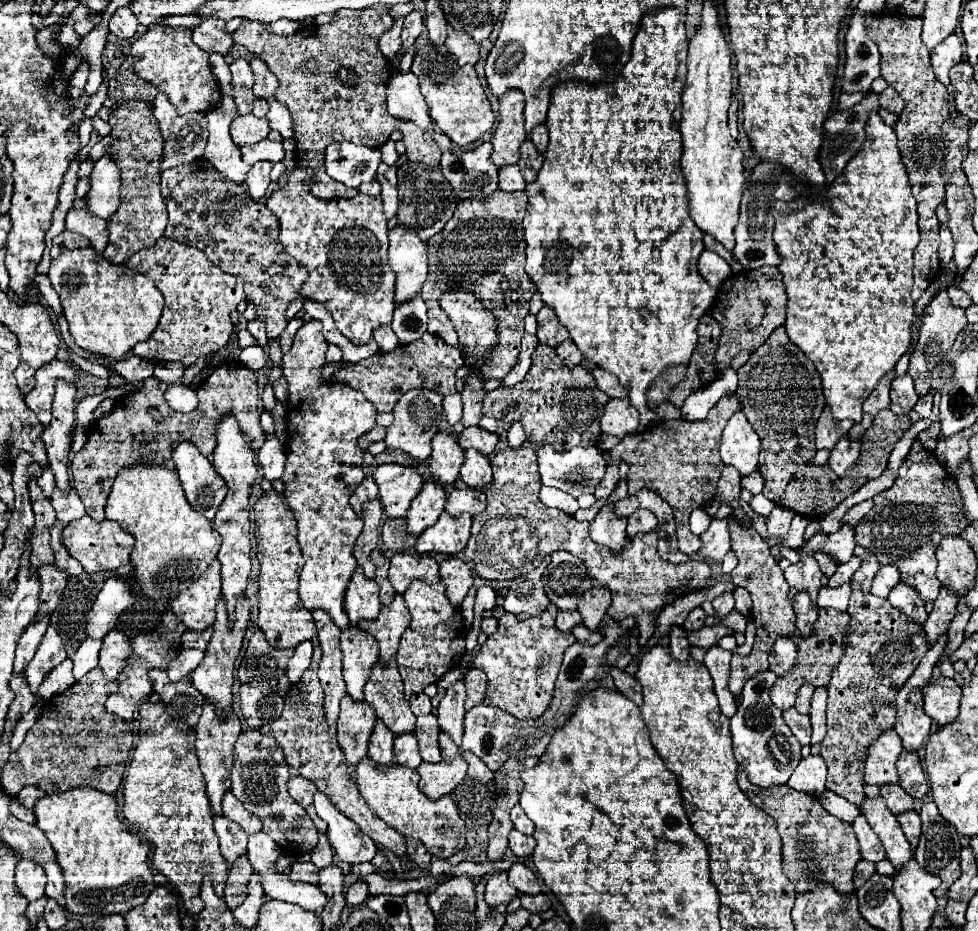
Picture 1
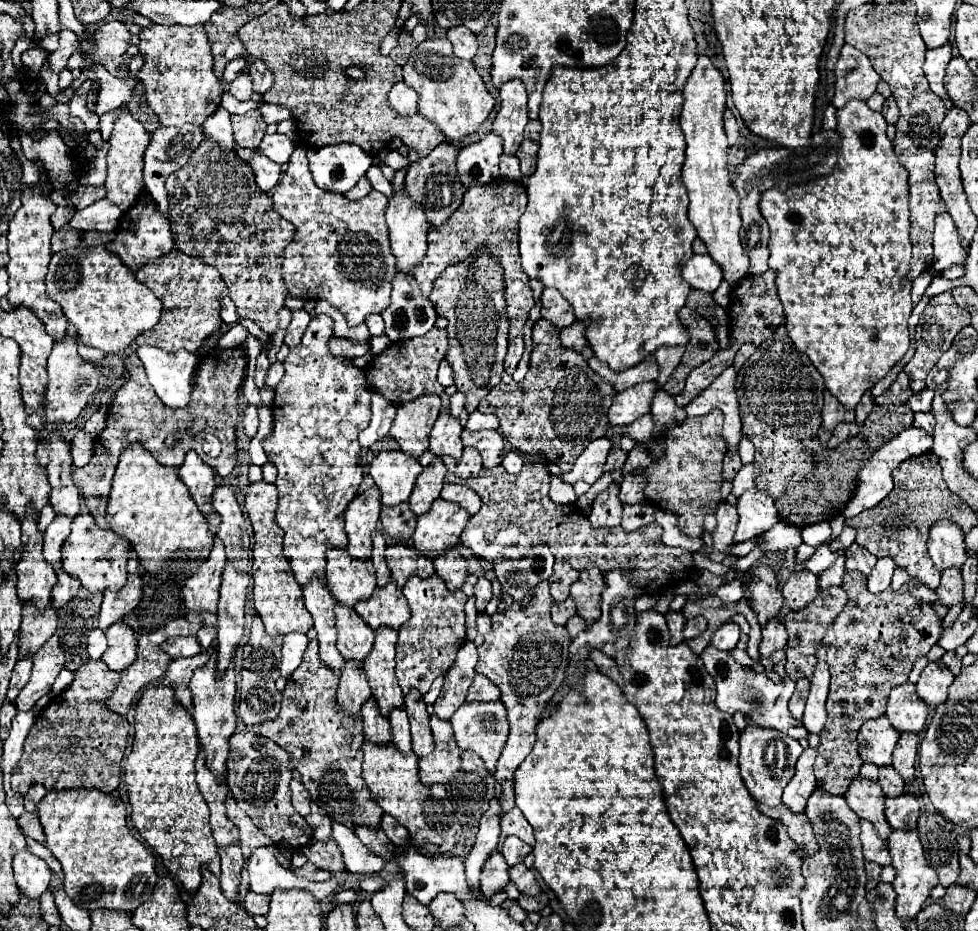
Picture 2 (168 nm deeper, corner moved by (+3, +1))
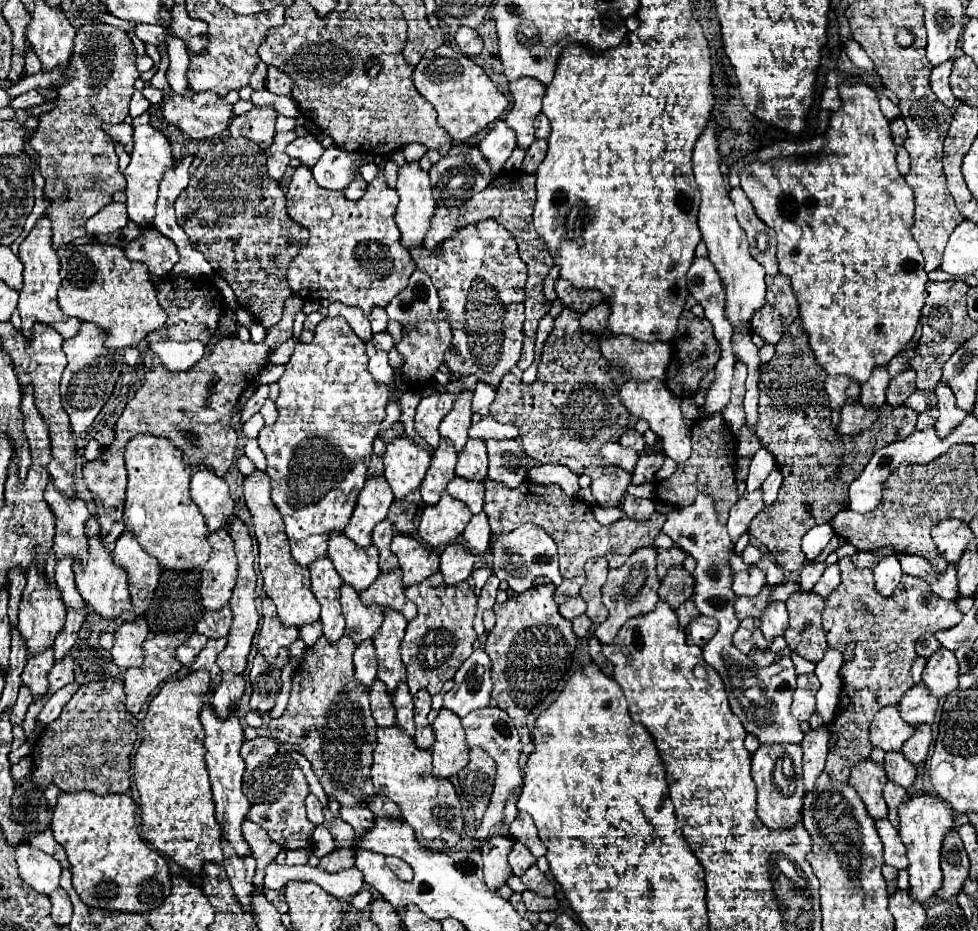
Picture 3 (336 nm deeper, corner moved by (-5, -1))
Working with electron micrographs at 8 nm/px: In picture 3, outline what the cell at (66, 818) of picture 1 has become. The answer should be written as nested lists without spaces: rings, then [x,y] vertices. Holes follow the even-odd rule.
[[[92,791],[60,793],[50,827],[72,865],[74,889],[88,907],[150,913],[170,895],[168,863],[140,839],[136,831],[136,803],[130,795],[98,795]]]

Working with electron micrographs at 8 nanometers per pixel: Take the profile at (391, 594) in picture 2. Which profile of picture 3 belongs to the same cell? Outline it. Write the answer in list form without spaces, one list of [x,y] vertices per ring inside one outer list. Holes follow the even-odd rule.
[[[394,569],[390,573],[380,573],[378,581],[360,593],[360,599],[366,607],[380,607],[380,609],[394,609],[400,611],[408,621],[416,617],[416,605],[404,595],[402,585],[402,571]]]

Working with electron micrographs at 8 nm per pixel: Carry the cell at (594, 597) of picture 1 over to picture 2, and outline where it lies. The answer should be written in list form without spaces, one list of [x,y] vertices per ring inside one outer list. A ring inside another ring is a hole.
[[[586,565],[586,569],[580,571],[580,579],[572,583],[570,595],[576,601],[578,615],[590,625],[600,615],[600,593],[604,591],[604,575],[594,565]]]

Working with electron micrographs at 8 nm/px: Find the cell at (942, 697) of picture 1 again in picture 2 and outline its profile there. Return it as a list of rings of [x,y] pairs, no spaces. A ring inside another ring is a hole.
[[[930,661],[920,673],[916,691],[930,707],[936,707],[946,701],[948,687],[952,685],[952,681],[954,681],[954,675],[942,661]]]

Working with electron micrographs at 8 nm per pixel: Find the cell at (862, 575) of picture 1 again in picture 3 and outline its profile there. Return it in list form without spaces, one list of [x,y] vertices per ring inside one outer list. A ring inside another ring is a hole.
[[[856,551],[856,553],[852,555],[852,561],[854,561],[856,567],[870,567],[870,569],[874,569],[874,565],[878,565],[880,559],[882,559],[880,553],[864,553],[864,551]]]

